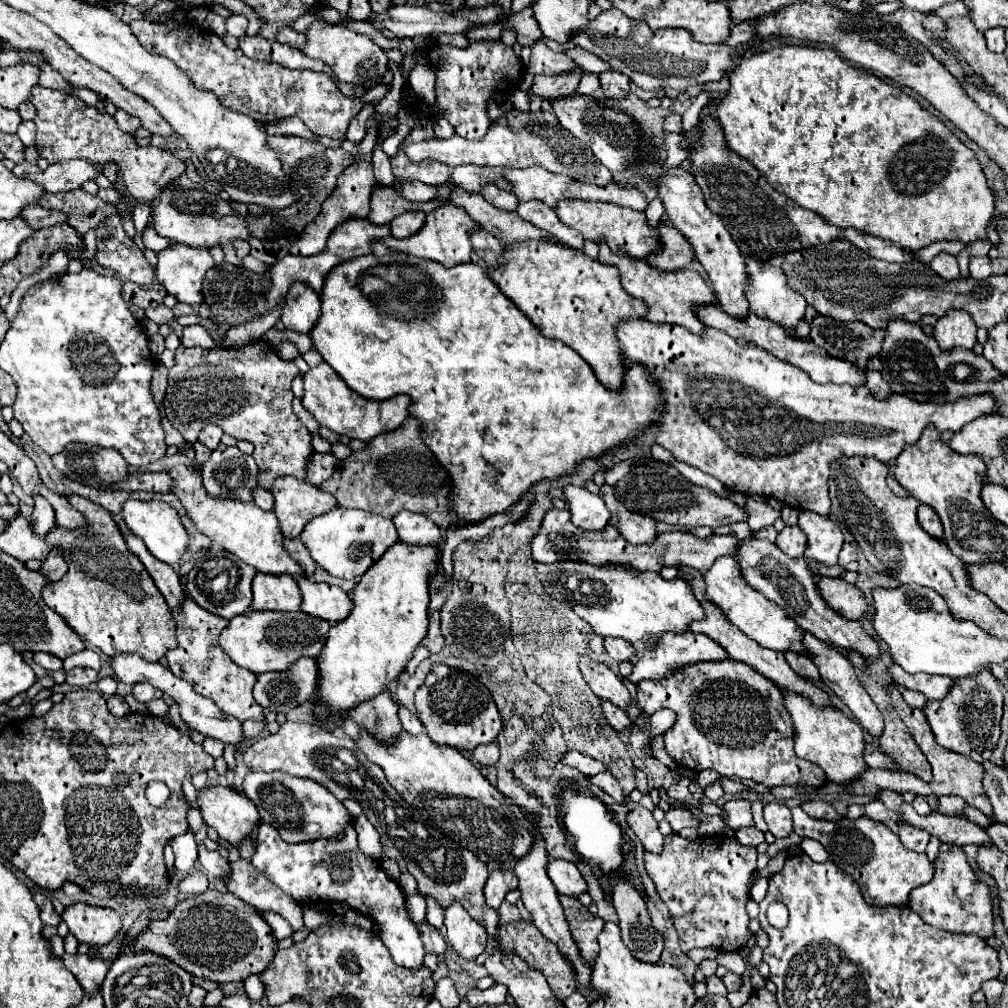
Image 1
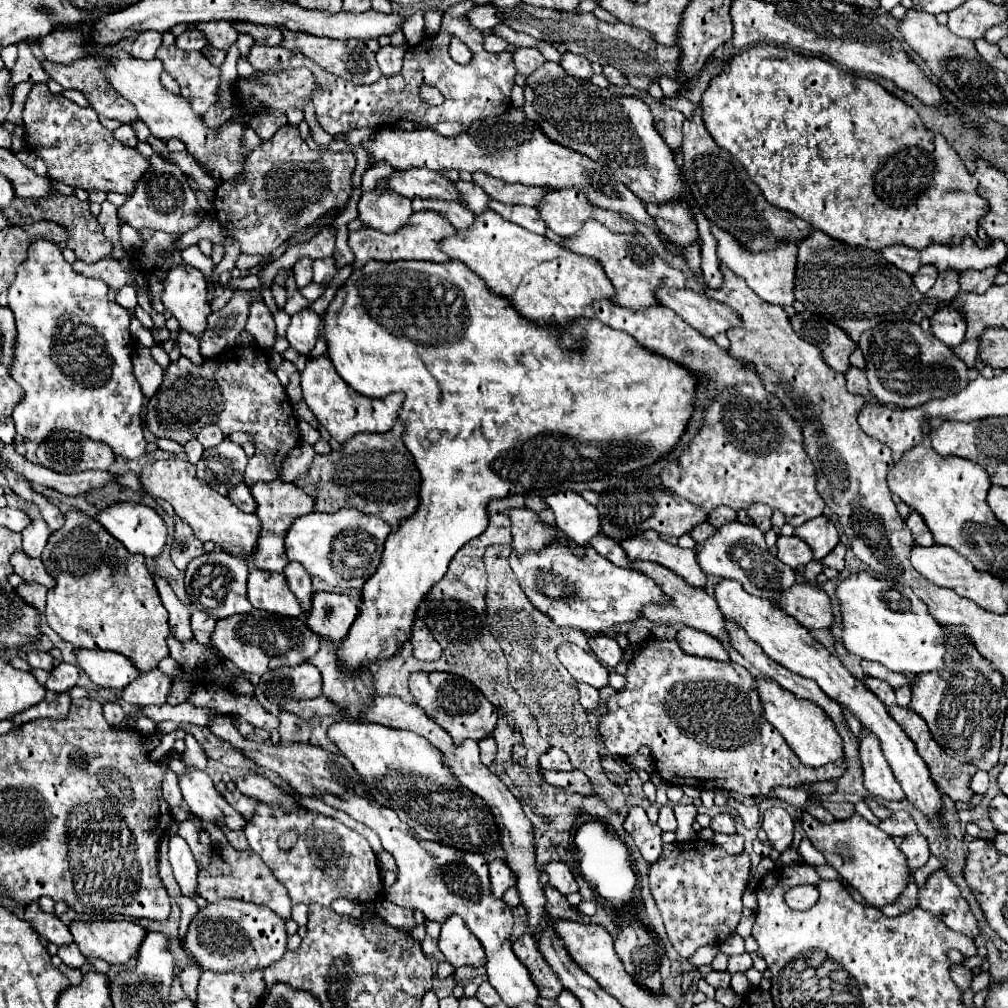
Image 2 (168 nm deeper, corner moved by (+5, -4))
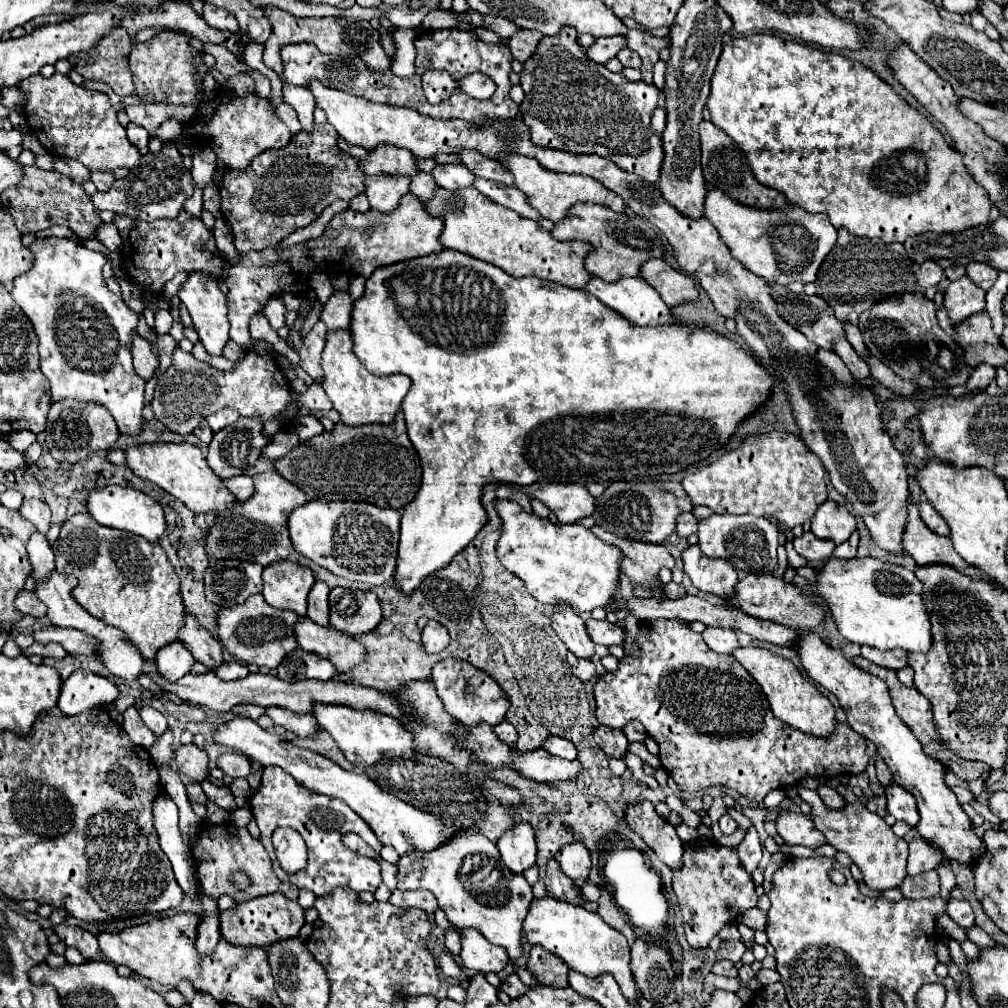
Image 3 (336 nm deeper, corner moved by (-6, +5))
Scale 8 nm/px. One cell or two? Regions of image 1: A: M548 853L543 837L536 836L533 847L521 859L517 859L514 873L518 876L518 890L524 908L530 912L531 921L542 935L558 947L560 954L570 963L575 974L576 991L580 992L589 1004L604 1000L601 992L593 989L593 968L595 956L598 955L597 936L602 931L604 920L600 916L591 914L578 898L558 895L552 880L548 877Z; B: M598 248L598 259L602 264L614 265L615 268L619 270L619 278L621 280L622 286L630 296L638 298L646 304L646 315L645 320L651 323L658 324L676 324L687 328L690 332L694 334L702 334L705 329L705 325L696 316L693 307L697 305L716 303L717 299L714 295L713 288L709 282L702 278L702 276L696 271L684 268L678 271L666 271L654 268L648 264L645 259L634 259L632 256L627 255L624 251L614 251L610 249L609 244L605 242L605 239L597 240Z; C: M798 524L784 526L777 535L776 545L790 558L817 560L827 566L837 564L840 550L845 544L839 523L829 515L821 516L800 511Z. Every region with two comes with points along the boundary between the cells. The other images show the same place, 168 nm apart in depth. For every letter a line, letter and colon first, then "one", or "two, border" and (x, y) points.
A: two, border (559, 895), (559, 902), (571, 936), (580, 955), (590, 965)
B: one
C: two, border (797, 524), (806, 537), (804, 556)

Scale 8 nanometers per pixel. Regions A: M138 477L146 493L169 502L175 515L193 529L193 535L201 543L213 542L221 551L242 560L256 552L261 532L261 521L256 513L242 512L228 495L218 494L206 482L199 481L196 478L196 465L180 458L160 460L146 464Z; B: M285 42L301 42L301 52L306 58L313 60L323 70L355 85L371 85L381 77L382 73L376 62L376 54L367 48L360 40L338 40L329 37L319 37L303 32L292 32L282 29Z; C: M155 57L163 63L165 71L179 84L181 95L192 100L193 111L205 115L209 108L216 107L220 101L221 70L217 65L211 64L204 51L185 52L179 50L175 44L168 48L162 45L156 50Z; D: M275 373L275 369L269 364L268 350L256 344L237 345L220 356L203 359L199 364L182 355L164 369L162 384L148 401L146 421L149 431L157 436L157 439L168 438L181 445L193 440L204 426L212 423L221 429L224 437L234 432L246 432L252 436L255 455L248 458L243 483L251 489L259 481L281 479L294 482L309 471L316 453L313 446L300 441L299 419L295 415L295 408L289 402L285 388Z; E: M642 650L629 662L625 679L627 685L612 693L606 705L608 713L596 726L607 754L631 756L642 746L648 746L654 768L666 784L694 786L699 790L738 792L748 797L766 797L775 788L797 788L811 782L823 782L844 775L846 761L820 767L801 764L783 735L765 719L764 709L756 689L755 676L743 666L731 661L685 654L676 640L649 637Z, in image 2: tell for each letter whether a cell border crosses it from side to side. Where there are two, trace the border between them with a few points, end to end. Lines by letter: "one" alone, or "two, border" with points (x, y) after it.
A: one
B: one
C: one
D: two, border (300, 441), (282, 462), (280, 478)
E: one

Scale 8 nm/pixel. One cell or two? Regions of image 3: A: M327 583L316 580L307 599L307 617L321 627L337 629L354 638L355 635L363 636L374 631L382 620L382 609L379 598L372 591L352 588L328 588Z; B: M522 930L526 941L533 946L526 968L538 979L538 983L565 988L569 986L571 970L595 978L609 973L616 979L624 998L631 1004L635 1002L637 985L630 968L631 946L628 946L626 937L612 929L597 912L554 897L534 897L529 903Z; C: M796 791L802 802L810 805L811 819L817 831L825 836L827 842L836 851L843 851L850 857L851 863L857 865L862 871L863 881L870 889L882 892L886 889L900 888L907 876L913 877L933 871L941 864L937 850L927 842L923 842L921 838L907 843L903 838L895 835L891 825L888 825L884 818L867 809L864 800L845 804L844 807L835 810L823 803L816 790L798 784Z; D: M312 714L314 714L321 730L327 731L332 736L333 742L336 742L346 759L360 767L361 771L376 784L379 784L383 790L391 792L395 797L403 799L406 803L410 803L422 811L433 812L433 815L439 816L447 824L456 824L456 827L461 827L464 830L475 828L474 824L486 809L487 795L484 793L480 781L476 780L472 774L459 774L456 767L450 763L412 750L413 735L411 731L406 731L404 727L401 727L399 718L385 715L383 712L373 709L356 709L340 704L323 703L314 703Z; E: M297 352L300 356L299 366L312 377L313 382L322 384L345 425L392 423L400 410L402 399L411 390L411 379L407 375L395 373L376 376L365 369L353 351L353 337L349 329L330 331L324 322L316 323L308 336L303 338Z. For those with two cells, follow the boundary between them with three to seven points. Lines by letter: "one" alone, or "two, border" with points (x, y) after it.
A: two, border (331, 589), (328, 592), (328, 622), (331, 627)
B: two, border (533, 946), (541, 946), (550, 953), (555, 954), (571, 969)
C: two, border (909, 843), (905, 866), (907, 875)
D: one
E: two, border (329, 330), (325, 335), (325, 343), (320, 354), (320, 366), (324, 376), (322, 384)

